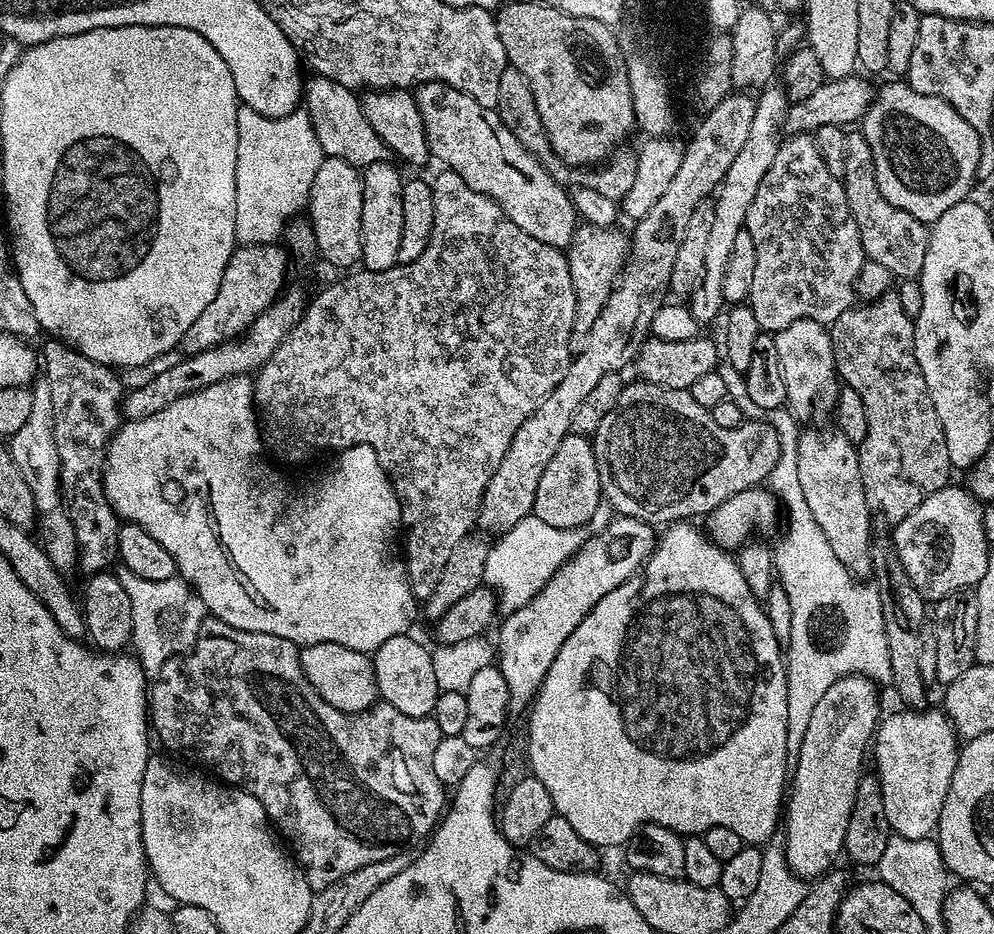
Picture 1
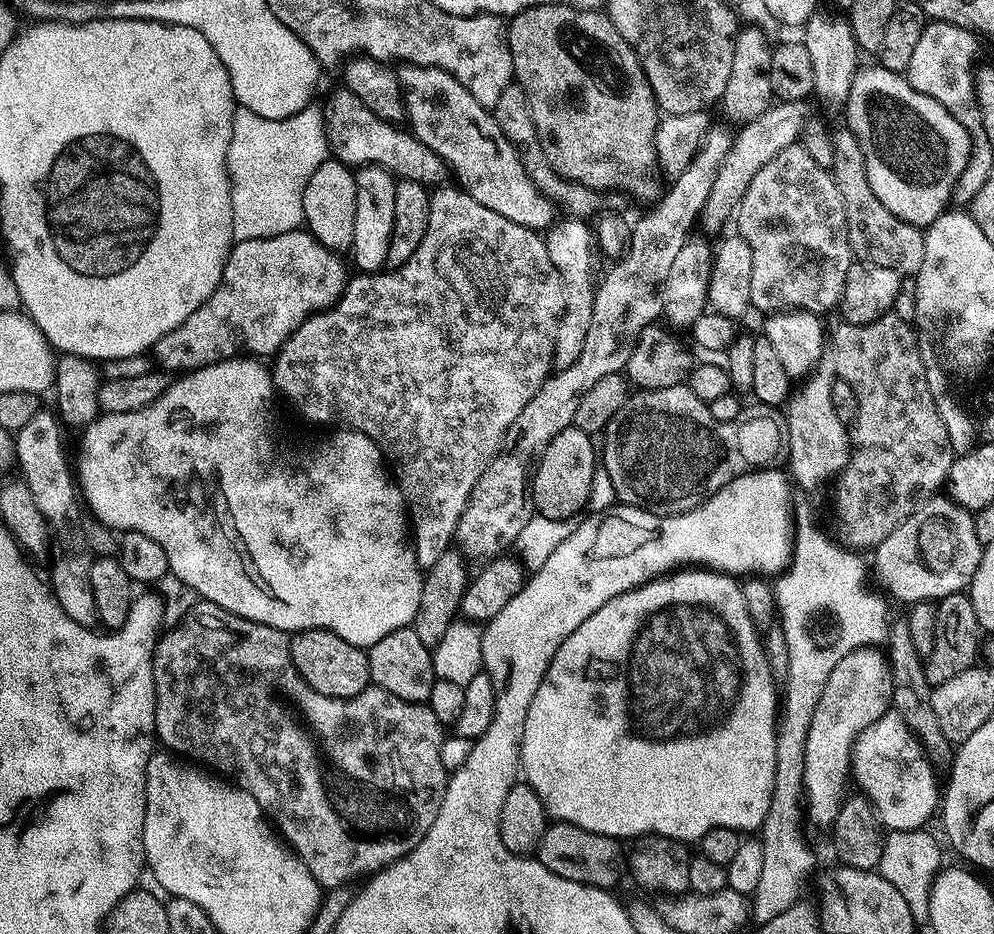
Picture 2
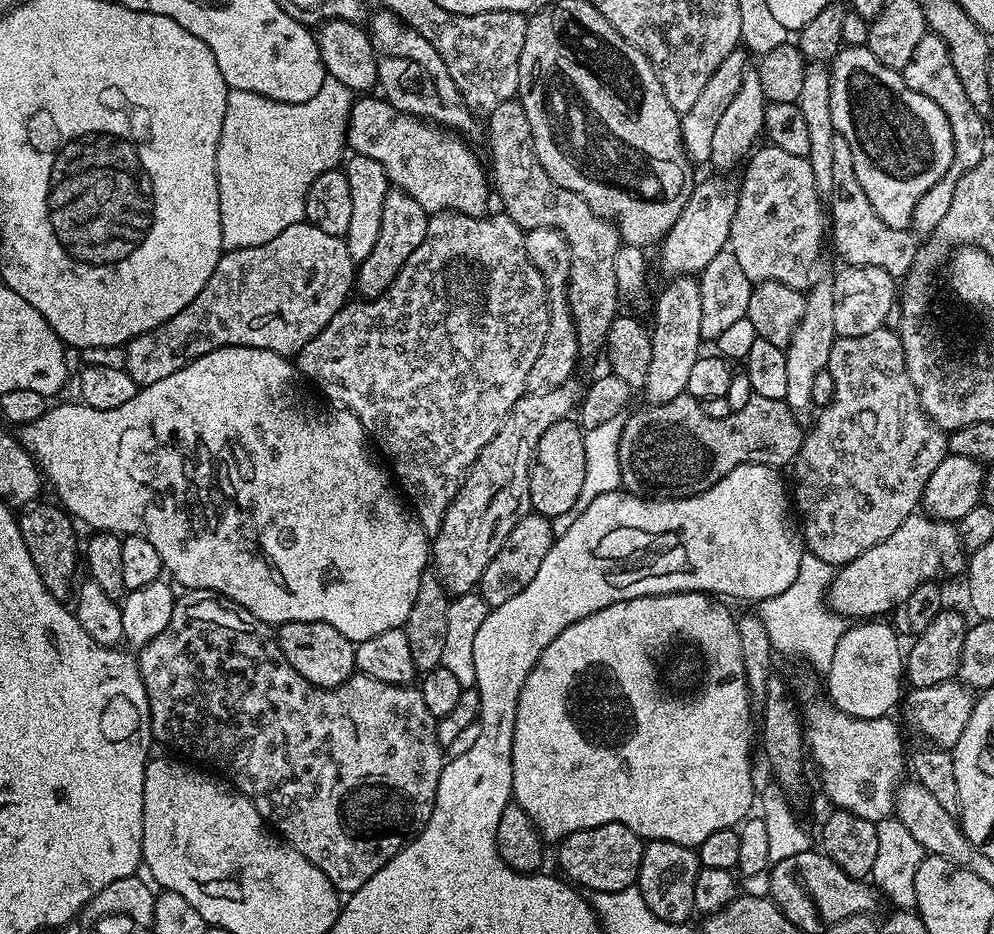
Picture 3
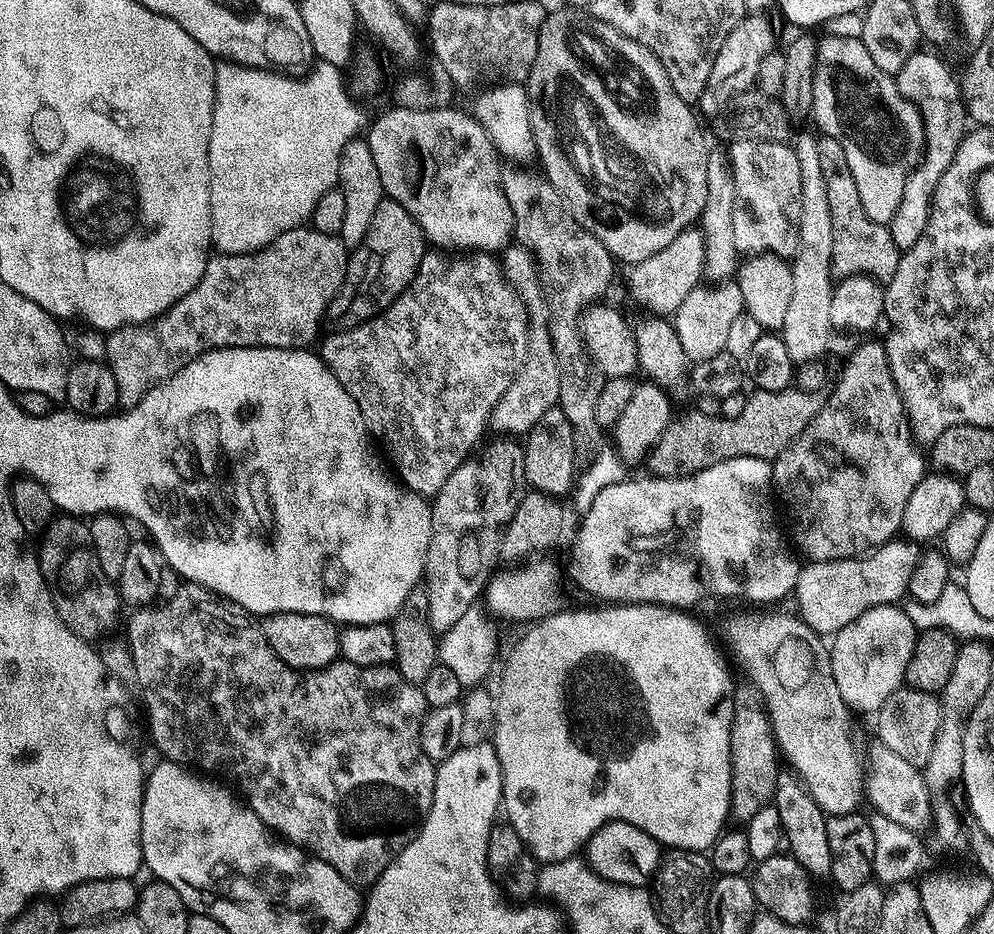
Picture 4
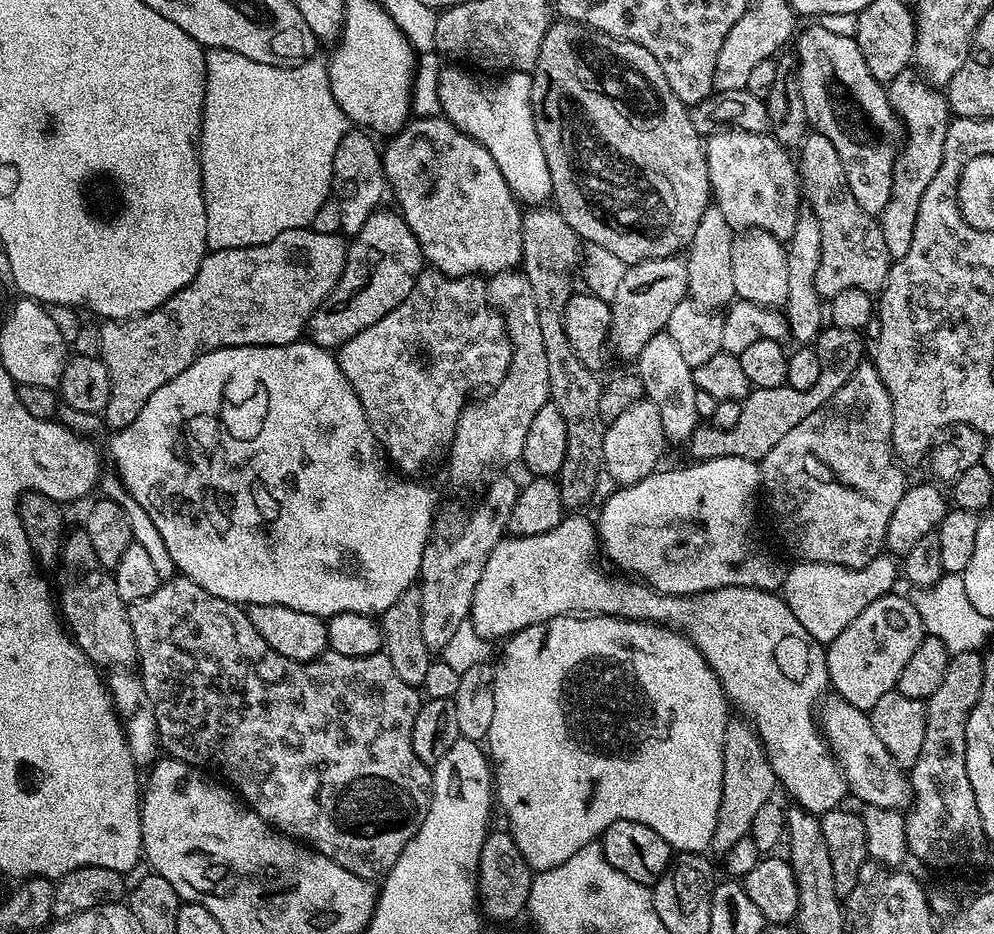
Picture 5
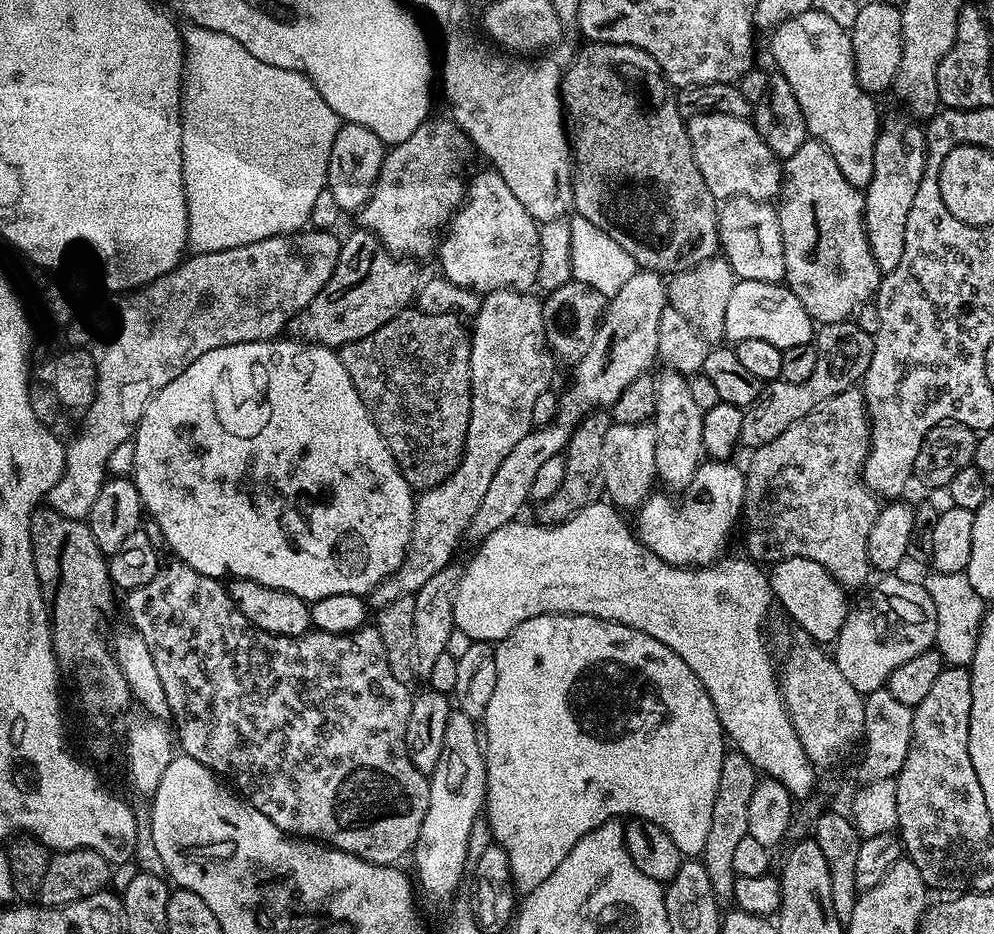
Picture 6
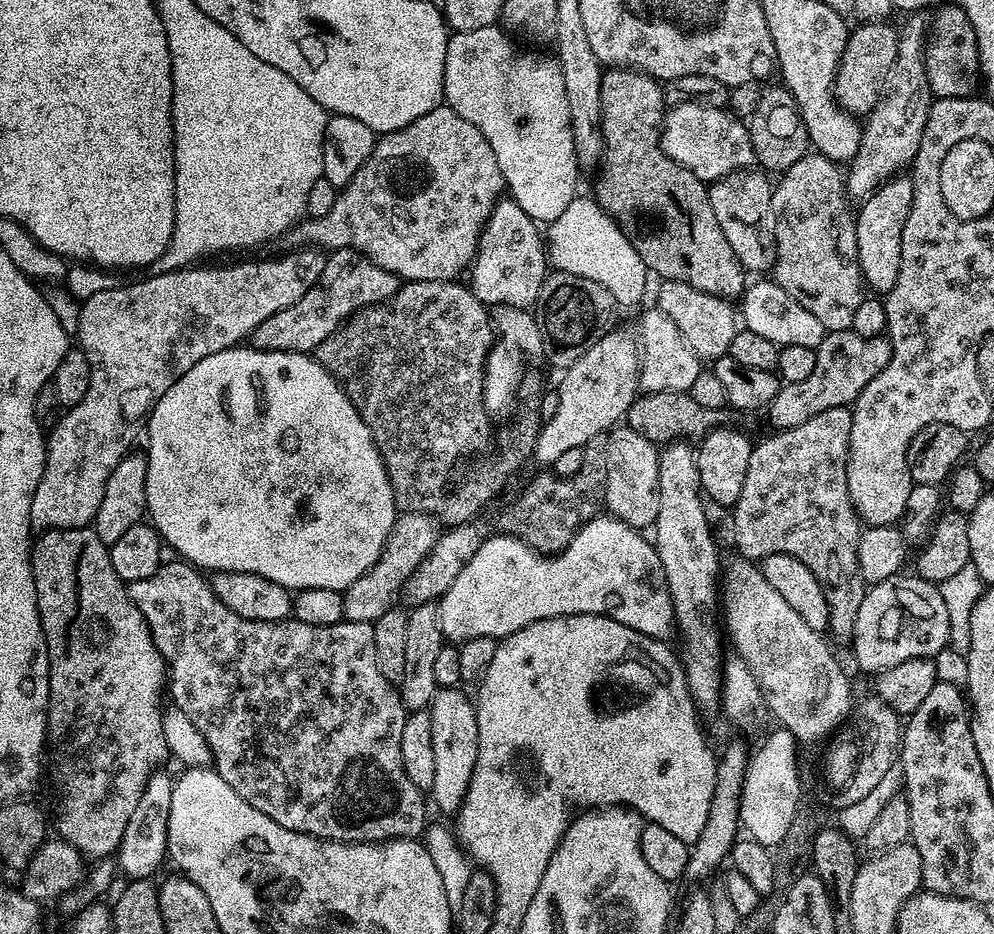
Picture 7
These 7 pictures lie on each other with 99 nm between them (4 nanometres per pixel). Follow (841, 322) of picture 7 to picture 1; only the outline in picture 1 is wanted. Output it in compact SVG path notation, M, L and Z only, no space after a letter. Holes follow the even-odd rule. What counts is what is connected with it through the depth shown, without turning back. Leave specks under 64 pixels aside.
M863 131L848 132L846 174L842 183L846 202L850 206L850 214L862 238L862 250L865 257L869 261L886 266L893 277L901 281L917 279L922 270L922 262L926 262L929 225L914 218L914 214L906 214L906 210L898 210L898 206L882 198L882 190L878 190L878 182L874 174L874 154L870 154L870 142L866 142Z

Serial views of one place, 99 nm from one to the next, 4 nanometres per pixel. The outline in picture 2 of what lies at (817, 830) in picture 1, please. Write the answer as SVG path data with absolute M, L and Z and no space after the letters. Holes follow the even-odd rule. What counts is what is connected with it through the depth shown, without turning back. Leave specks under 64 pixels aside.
M879 647L858 648L846 654L838 666L830 674L826 686L822 690L822 698L818 698L818 706L814 706L814 722L810 722L810 734L806 734L806 762L804 763L804 790L806 793L806 816L816 824L831 826L834 818L838 818L838 810L845 799L844 787L850 784L850 763L852 744L882 714L890 711L892 702L892 675L888 669L887 655Z

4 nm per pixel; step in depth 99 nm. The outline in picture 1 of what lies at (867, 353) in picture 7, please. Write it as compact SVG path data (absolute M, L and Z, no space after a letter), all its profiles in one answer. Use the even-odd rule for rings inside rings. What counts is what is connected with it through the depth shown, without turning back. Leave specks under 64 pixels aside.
M625 383L618 398L615 415L606 428L612 440L605 442L599 465L603 495L616 514L653 526L671 526L677 522L691 521L691 516L707 517L715 508L722 506L726 498L767 481L780 453L778 434L770 425L763 420L745 419L734 430L722 430L722 426L714 422L711 411L698 406L687 390L635 383Z

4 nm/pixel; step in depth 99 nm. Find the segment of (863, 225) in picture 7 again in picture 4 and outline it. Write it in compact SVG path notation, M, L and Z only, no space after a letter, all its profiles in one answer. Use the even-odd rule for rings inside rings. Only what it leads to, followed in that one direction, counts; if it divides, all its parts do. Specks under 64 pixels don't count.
M918 50L910 58L906 58L906 66L894 74L898 90L907 100L916 101L916 109L924 119L924 159L906 180L906 187L902 190L902 202L894 218L887 224L894 242L899 248L906 249L914 246L918 238L928 225L932 213L932 199L938 186L942 182L942 174L946 174L946 166L954 162L960 149L960 143L970 128L968 112L964 109L964 93L960 91L960 80L944 65L944 60L935 51L924 52Z

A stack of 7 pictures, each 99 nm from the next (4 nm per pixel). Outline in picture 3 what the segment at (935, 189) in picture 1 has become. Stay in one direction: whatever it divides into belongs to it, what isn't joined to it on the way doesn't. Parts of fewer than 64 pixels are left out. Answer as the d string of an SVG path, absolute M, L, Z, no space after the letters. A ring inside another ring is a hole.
M844 46L830 60L830 118L836 135L846 138L846 146L850 146L850 154L854 154L854 174L858 174L862 190L866 190L870 206L878 210L878 218L882 218L886 226L908 228L918 198L943 178L953 163L956 147L946 114L942 114L926 94L910 90L897 69L882 66L867 46Z

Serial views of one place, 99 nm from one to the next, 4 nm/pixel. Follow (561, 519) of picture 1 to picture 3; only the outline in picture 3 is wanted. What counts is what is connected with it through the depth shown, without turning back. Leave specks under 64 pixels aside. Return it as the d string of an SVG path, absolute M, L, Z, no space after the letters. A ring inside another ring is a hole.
M572 418L559 420L539 438L530 478L530 498L533 511L554 517L568 512L580 494L584 483L584 433Z

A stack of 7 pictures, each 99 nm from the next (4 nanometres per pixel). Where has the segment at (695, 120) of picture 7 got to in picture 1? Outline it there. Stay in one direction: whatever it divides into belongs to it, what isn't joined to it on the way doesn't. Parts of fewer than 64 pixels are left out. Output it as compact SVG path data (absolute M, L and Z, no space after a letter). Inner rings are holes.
M811 135L788 136L781 143L778 154L774 154L774 162L770 162L770 170L766 170L766 174L762 178L762 186L758 186L758 194L754 194L754 202L750 202L744 227L750 234L750 238L754 238L754 250L756 251L754 278L750 282L747 303L754 310L754 318L758 318L761 333L775 334L781 332L783 328L790 326L790 322L798 322L799 320L813 320L819 324L831 326L845 310L853 307L858 296L856 280L866 261L862 250L862 238L858 234L858 226L850 214L850 206L846 202L844 185L841 180L834 178L834 174L830 174L830 170L826 170L826 162L822 162L822 154Z

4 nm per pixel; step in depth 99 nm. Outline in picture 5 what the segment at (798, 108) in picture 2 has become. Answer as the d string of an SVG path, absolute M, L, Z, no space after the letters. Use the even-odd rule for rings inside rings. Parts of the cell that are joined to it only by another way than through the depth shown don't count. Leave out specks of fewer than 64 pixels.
M679 255L654 258L641 264L633 264L625 270L625 277L619 283L611 300L612 330L610 344L622 359L635 361L642 346L654 338L654 334L665 331L674 306L688 296L688 265Z

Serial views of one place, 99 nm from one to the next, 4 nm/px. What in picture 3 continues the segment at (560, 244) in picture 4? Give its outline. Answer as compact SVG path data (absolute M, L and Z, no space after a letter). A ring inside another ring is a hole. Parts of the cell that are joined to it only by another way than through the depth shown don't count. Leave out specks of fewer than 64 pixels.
M513 98L510 100L504 100L502 102L502 106L498 106L492 111L491 114L486 118L486 124L488 124L488 148L492 151L492 168L490 164L490 178L494 183L494 192L500 195L500 204L502 207L503 215L508 216L519 228L522 229L530 229L530 228L553 228L554 230L558 230L564 235L566 238L566 242L568 243L568 249L570 250L570 254L572 255L572 265L570 266L570 274L568 275L568 279L566 281L566 293L568 296L568 305L570 306L570 310L572 311L572 320L576 324L576 333L578 334L578 346L580 347L580 355L581 357L587 358L587 356L596 356L601 355L602 347L605 345L606 337L608 335L608 331L610 330L610 326L612 325L612 321L616 319L618 315L618 309L616 309L616 304L618 305L618 301L620 300L620 295L618 294L618 282L614 278L614 258L618 254L618 250L621 246L621 238L620 231L617 230L615 224L610 220L603 220L601 216L598 214L594 214L594 210L590 210L590 206L588 203L583 200L578 193L571 192L570 190L566 190L564 187L560 185L558 180L554 178L550 178L550 174L544 167L542 166L542 162L538 162L538 154L534 150L534 138L530 134L530 118L526 118L526 110L520 105L519 99Z

